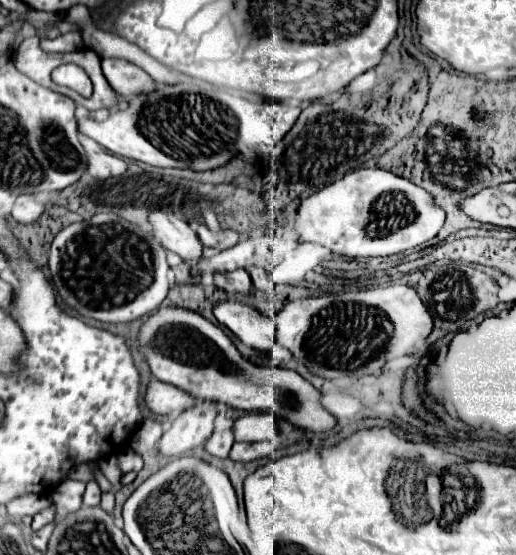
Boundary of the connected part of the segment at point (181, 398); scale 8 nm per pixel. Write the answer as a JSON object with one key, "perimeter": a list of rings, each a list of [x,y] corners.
{"perimeter":[[[151,380],[149,388],[147,388],[145,402],[155,414],[169,416],[169,414],[181,414],[183,410],[193,408],[193,404],[197,400],[181,388],[175,388],[171,384],[165,384],[159,380]]]}

